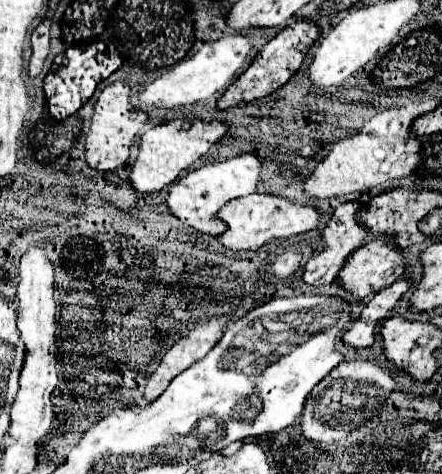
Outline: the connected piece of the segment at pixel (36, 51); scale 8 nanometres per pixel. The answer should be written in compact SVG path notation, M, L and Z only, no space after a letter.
M37 26L31 34L31 60L29 60L29 78L37 76L43 68L43 60L49 54L49 26Z

